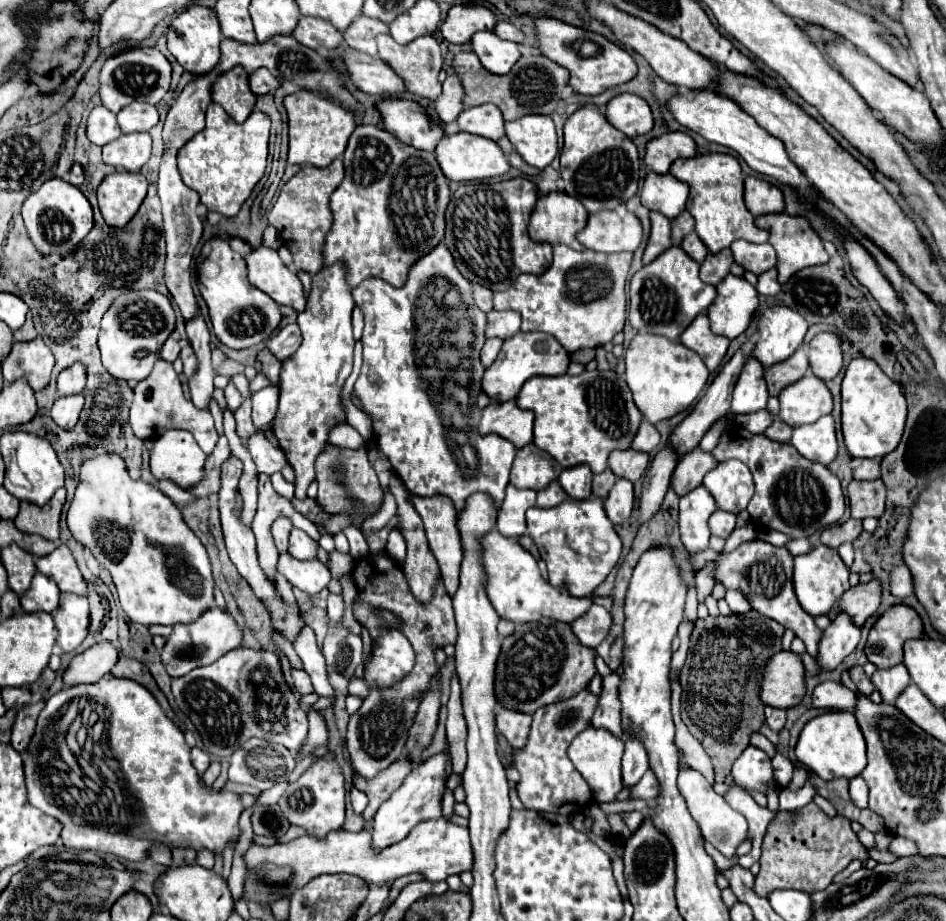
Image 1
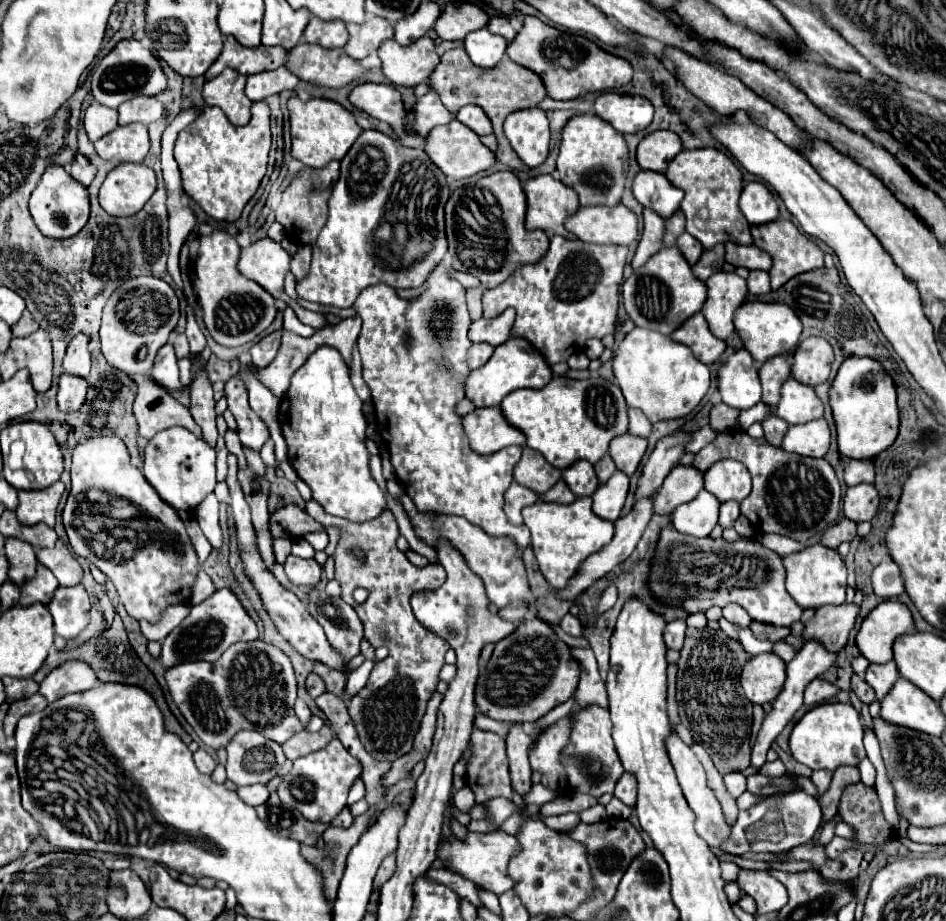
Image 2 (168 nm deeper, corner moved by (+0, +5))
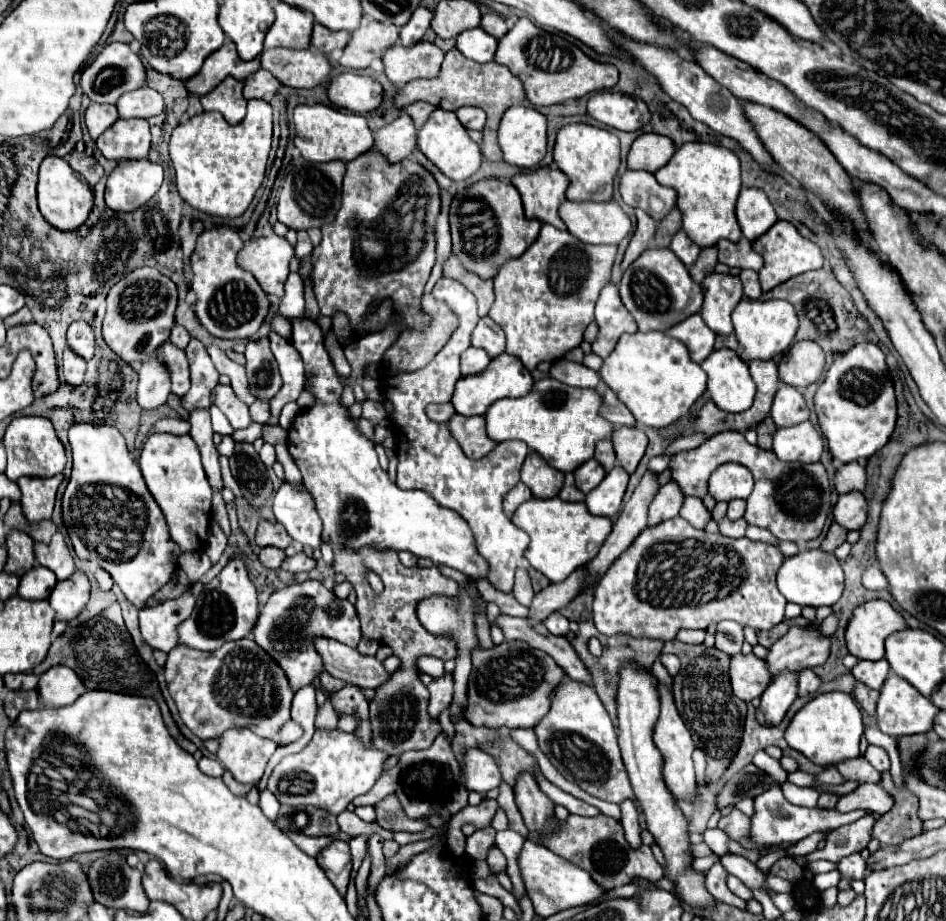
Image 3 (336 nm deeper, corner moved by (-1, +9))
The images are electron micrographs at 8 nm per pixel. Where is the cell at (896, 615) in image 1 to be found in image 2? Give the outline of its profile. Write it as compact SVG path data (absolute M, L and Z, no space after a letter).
M886 600L864 618L856 634L856 646L868 662L886 664L892 660L892 642L912 630L910 610L900 602Z

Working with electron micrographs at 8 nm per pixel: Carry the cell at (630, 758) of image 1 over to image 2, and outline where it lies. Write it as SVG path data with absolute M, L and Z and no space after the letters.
M626 772L626 774L620 778L620 782L616 784L614 796L616 796L618 800L622 800L626 806L634 808L634 804L636 804L636 778Z

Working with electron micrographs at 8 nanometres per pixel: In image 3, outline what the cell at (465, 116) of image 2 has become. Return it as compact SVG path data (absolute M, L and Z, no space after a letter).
M459 108L455 114L459 122L469 130L483 130L485 126L485 112L481 108Z

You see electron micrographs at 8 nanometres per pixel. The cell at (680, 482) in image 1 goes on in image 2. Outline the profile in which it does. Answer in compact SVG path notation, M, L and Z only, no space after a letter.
M676 466L654 496L654 514L672 514L676 506L690 502L704 488L704 474L692 466Z

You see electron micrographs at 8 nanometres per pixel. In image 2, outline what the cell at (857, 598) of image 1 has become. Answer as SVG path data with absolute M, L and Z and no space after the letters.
M840 604L840 606L820 606L810 622L804 624L804 632L800 636L788 636L786 642L794 646L798 652L804 642L816 640L826 646L828 652L840 652L848 640L850 630L854 628L858 616L856 604Z

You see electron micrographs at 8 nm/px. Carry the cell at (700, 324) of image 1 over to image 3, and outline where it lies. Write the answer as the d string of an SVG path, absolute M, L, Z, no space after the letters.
M701 314L689 316L685 322L679 322L677 326L669 328L665 334L681 340L689 348L689 354L691 354L693 362L697 362L697 364L701 364L713 352L715 332L709 330L709 326L703 322Z

